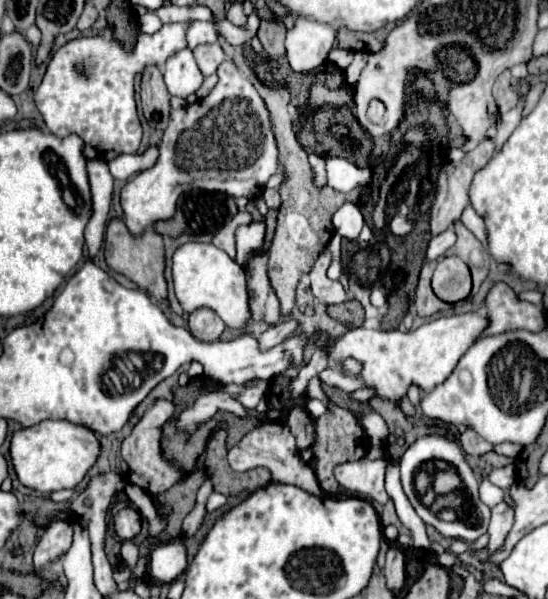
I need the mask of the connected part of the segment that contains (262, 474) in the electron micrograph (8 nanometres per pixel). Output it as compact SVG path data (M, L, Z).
M217 430L205 454L205 472L207 478L213 482L213 488L221 494L239 494L243 490L257 490L271 482L271 472L265 468L249 470L249 472L235 472L227 464L227 446L225 446L225 430Z

